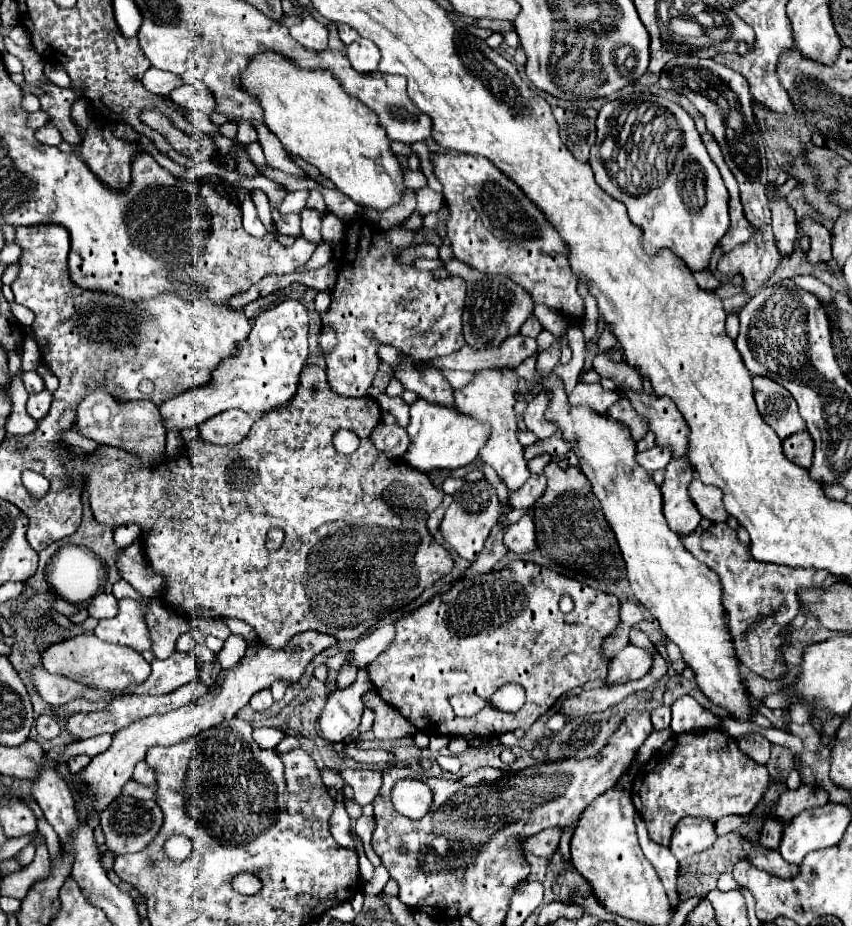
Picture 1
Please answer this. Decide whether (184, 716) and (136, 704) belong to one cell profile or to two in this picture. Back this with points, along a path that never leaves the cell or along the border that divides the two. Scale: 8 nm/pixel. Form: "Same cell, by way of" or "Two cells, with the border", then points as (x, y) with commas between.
Two cells, with the border (123, 729), (135, 724), (135, 721), (143, 720), (151, 715), (174, 711), (179, 709), (179, 707), (184, 707), (204, 697)

